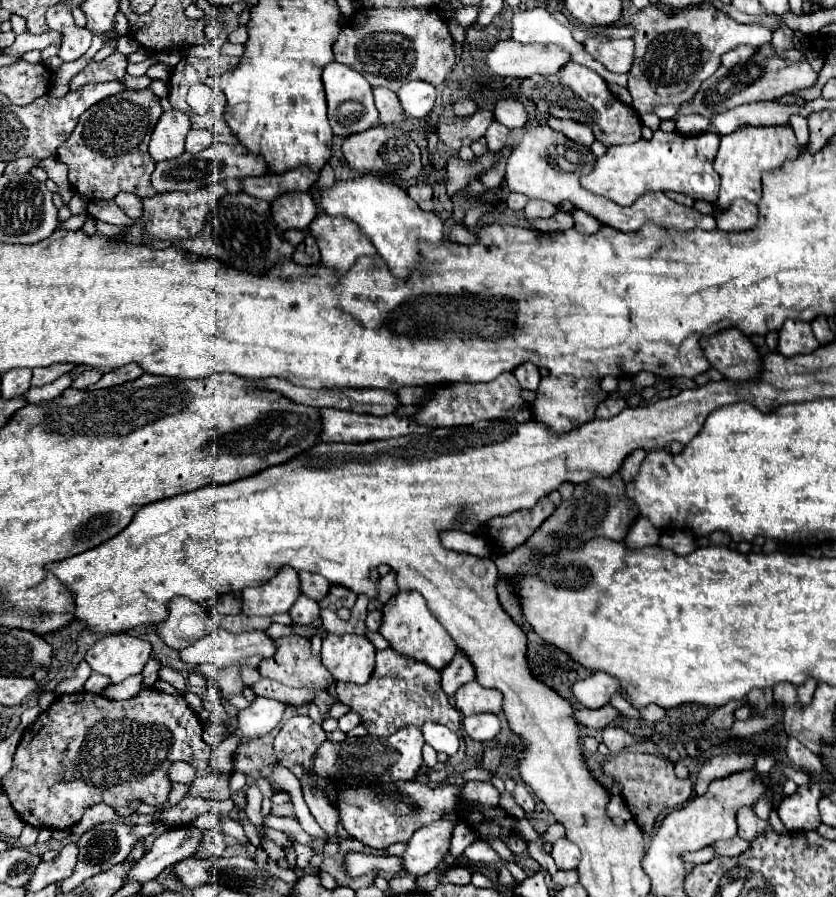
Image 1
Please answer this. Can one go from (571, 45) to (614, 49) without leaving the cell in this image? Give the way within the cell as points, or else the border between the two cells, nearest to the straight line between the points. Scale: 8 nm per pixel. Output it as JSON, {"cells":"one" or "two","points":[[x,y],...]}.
{"cells":"two","points":[[583,43],[583,48],[607,70],[619,74],[628,73]]}

